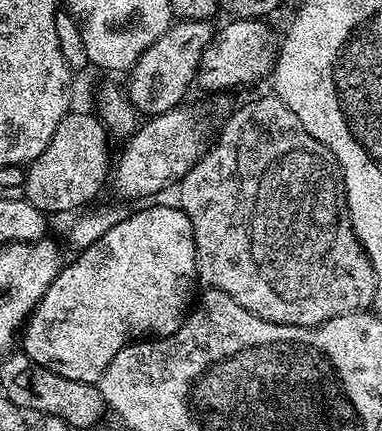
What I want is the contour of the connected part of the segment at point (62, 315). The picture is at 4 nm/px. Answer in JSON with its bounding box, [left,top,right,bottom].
[20,204,199,384]

